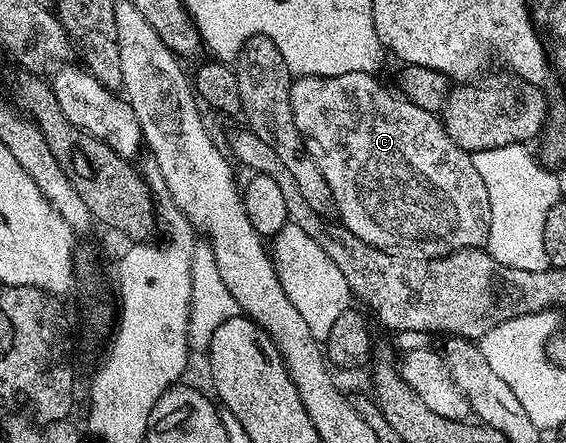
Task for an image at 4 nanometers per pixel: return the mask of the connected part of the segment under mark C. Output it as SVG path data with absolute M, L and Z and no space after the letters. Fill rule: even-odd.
M352 72L344 76L332 76L331 78L303 78L293 79L290 87L290 99L292 100L292 116L296 120L296 128L308 143L308 149L314 155L320 172L324 172L324 180L328 180L328 188L332 188L334 205L337 217L346 214L346 202L362 202L362 206L370 206L374 214L378 214L378 222L386 222L386 226L394 226L398 234L406 234L406 244L416 242L431 242L434 246L443 246L443 251L476 250L485 247L490 231L490 205L488 204L488 188L484 180L480 180L480 172L476 172L476 164L473 157L467 151L461 150L448 136L448 132L442 126L441 117L432 112L424 112L424 108L416 108L408 99L397 93L389 94L378 83L379 79L373 74Z

